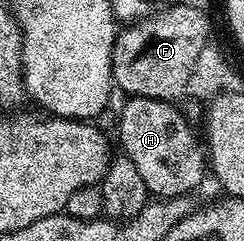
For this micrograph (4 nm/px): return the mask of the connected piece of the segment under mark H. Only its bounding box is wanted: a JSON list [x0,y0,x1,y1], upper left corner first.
[118,96,208,199]

